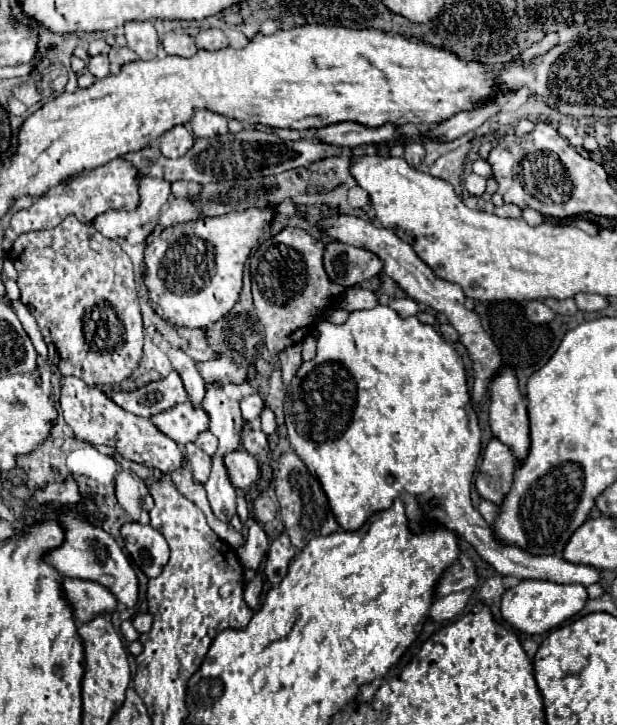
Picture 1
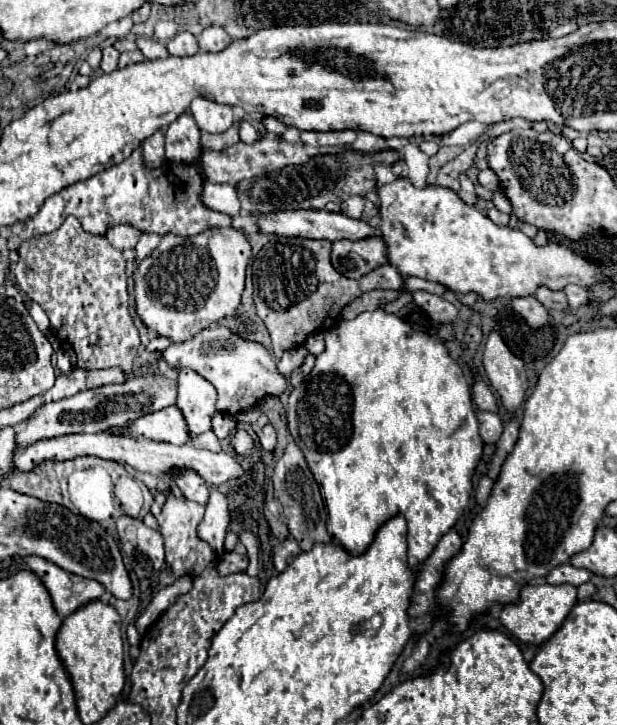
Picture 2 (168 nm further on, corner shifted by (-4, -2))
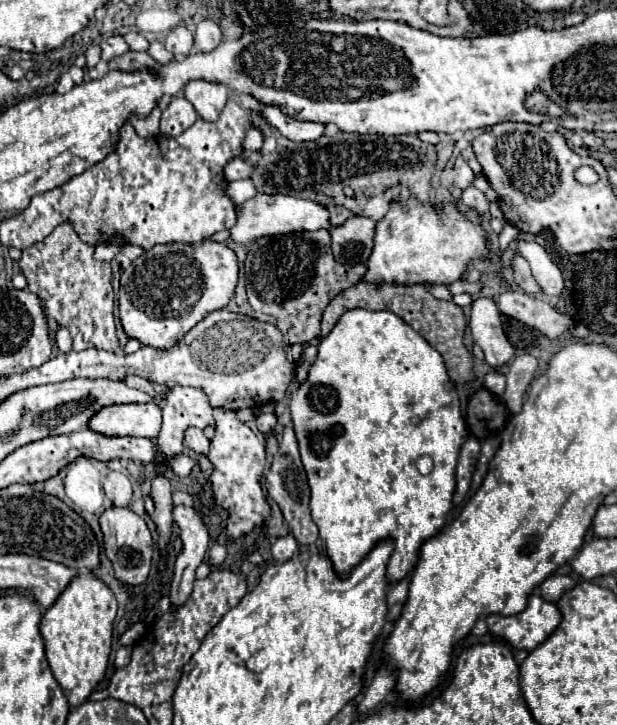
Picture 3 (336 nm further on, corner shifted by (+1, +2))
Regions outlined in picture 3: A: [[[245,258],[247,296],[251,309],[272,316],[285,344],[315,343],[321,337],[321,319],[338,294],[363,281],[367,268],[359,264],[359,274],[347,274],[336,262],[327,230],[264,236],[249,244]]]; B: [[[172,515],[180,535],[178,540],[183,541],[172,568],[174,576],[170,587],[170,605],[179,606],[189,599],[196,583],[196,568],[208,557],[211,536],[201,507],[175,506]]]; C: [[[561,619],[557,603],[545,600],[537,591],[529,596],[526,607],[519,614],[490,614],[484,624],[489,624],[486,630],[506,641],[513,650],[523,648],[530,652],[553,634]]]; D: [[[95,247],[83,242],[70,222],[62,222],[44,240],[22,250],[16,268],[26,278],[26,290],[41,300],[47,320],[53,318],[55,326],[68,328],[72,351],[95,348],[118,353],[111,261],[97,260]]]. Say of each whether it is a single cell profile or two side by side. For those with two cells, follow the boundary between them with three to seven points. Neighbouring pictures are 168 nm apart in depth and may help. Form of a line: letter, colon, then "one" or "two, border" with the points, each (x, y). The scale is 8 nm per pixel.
A: one
B: one
C: one
D: one

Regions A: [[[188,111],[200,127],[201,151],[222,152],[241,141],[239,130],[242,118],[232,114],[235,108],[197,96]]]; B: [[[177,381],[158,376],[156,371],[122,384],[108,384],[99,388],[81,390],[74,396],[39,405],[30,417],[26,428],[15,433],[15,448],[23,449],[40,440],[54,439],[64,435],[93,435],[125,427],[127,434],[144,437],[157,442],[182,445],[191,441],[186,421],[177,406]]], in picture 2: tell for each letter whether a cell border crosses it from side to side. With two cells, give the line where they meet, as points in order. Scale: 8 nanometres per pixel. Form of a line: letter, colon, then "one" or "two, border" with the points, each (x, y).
A: two, border (237, 117), (219, 133), (201, 131)
B: two, border (174, 405), (168, 405), (156, 411), (139, 415), (128, 421), (125, 426)

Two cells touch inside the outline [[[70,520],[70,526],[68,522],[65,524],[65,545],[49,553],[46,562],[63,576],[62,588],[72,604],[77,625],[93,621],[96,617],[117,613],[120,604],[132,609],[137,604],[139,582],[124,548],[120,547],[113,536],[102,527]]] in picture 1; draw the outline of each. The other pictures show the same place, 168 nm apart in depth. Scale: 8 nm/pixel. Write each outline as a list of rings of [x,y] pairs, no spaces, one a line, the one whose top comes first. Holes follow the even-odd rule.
[[[70,520],[72,521],[70,526],[68,522],[65,524],[65,545],[49,553],[46,562],[56,568],[63,578],[89,580],[101,584],[114,594],[118,603],[132,609],[137,604],[139,582],[133,566],[130,565],[132,563],[130,557],[124,548],[120,547],[113,536],[104,531],[102,527],[87,525],[79,520]]]
[[[63,578],[62,588],[72,604],[77,625],[117,613],[120,605],[114,594],[97,582]]]

